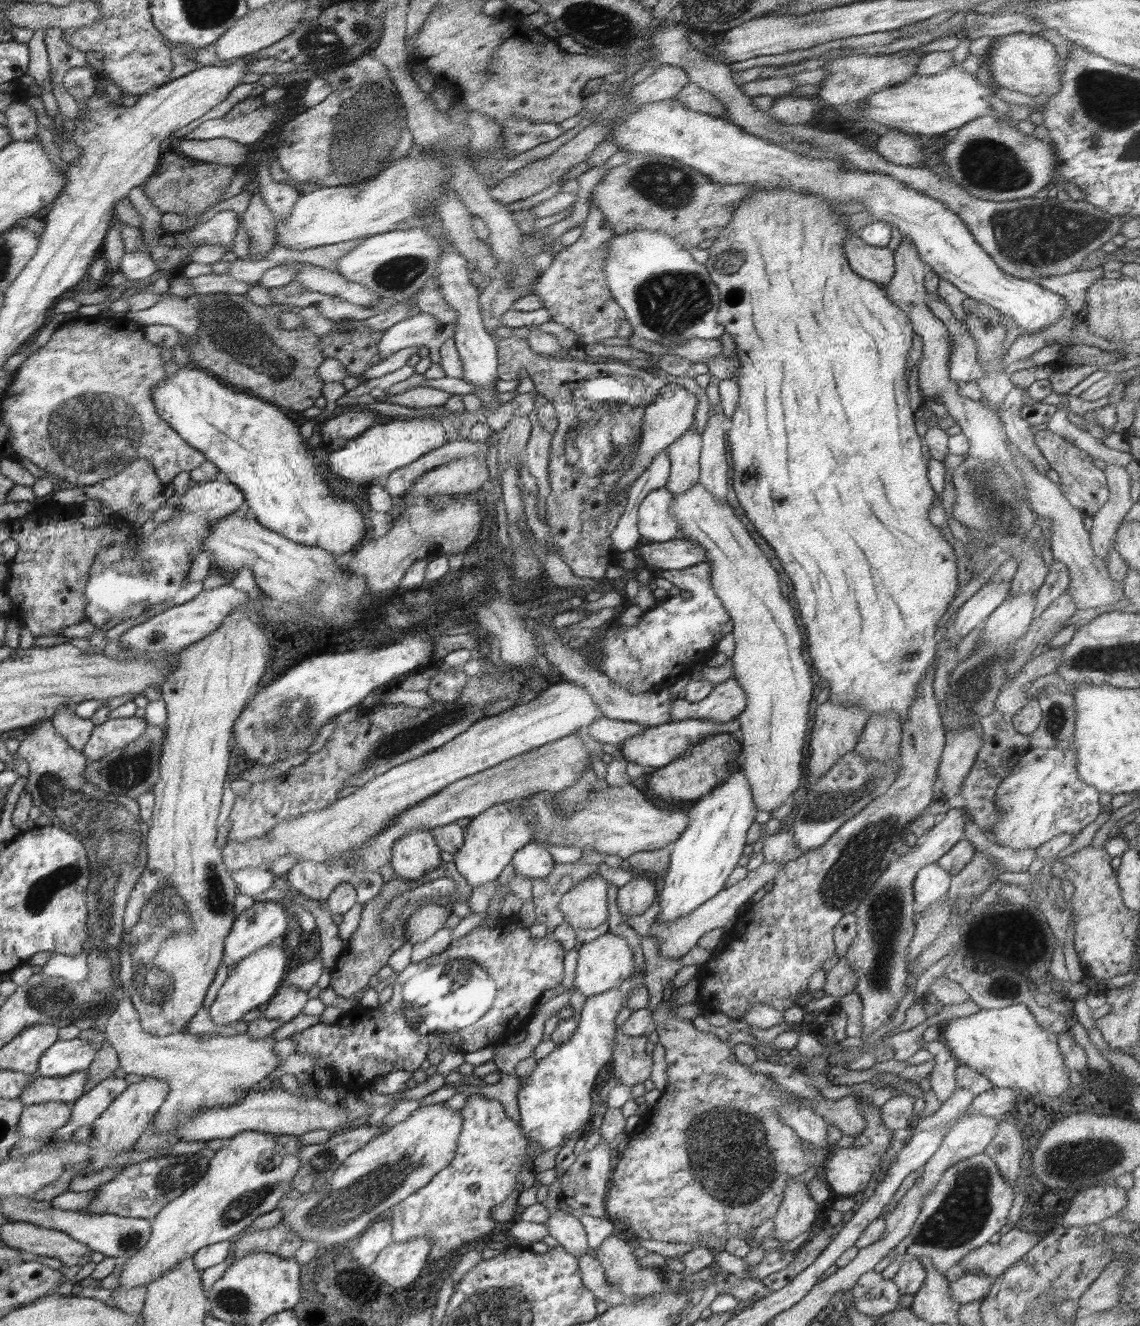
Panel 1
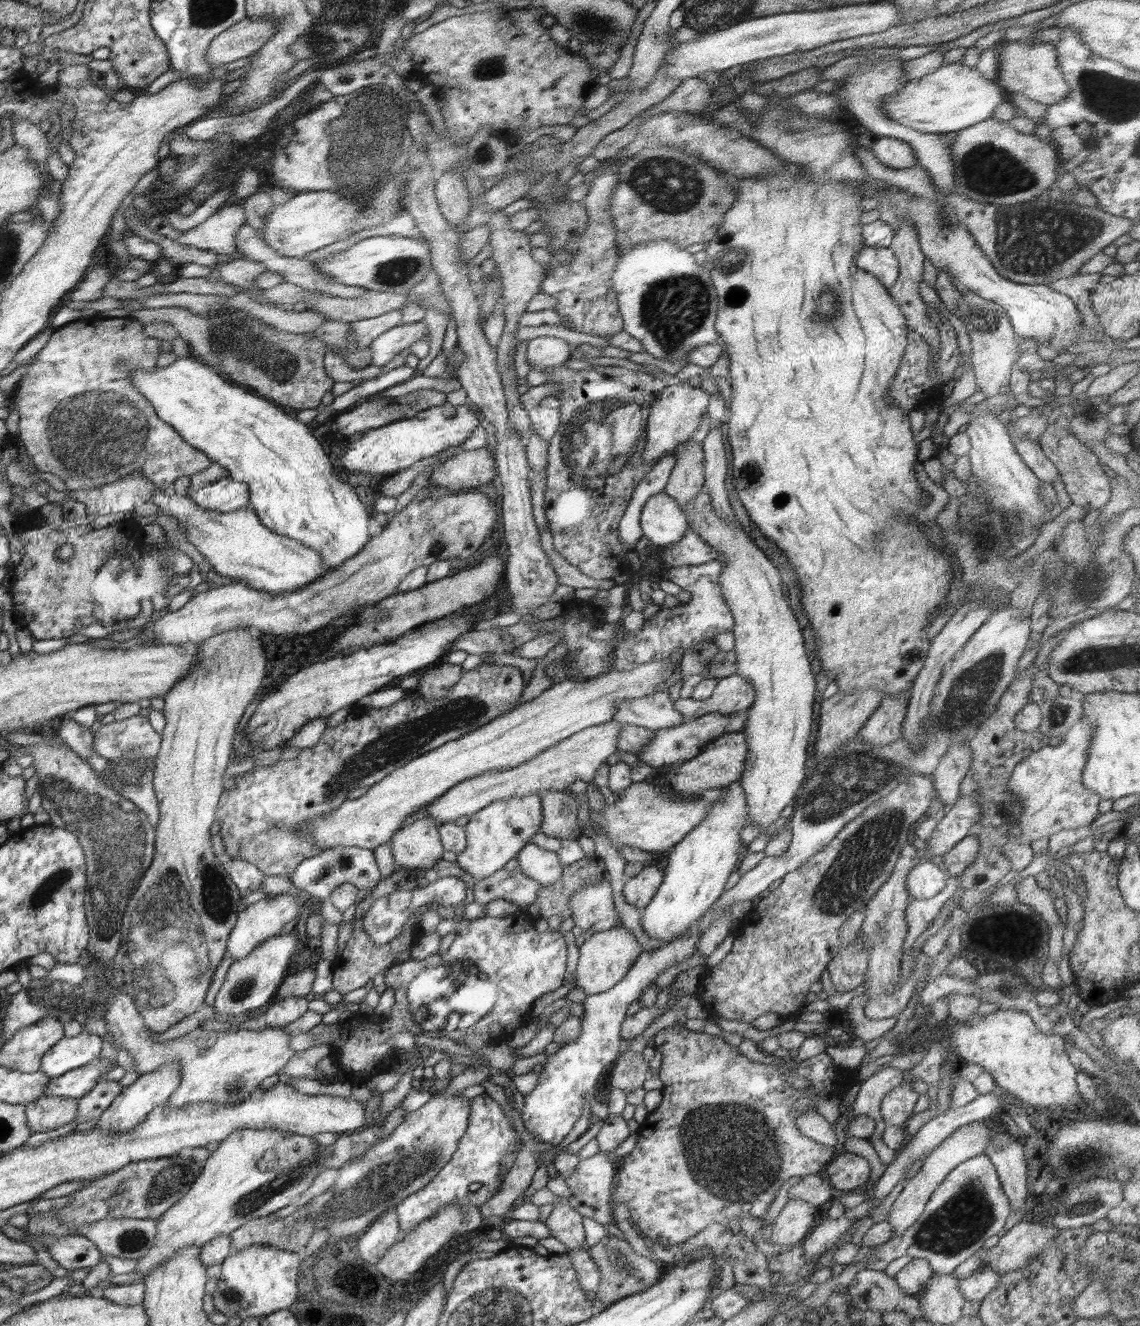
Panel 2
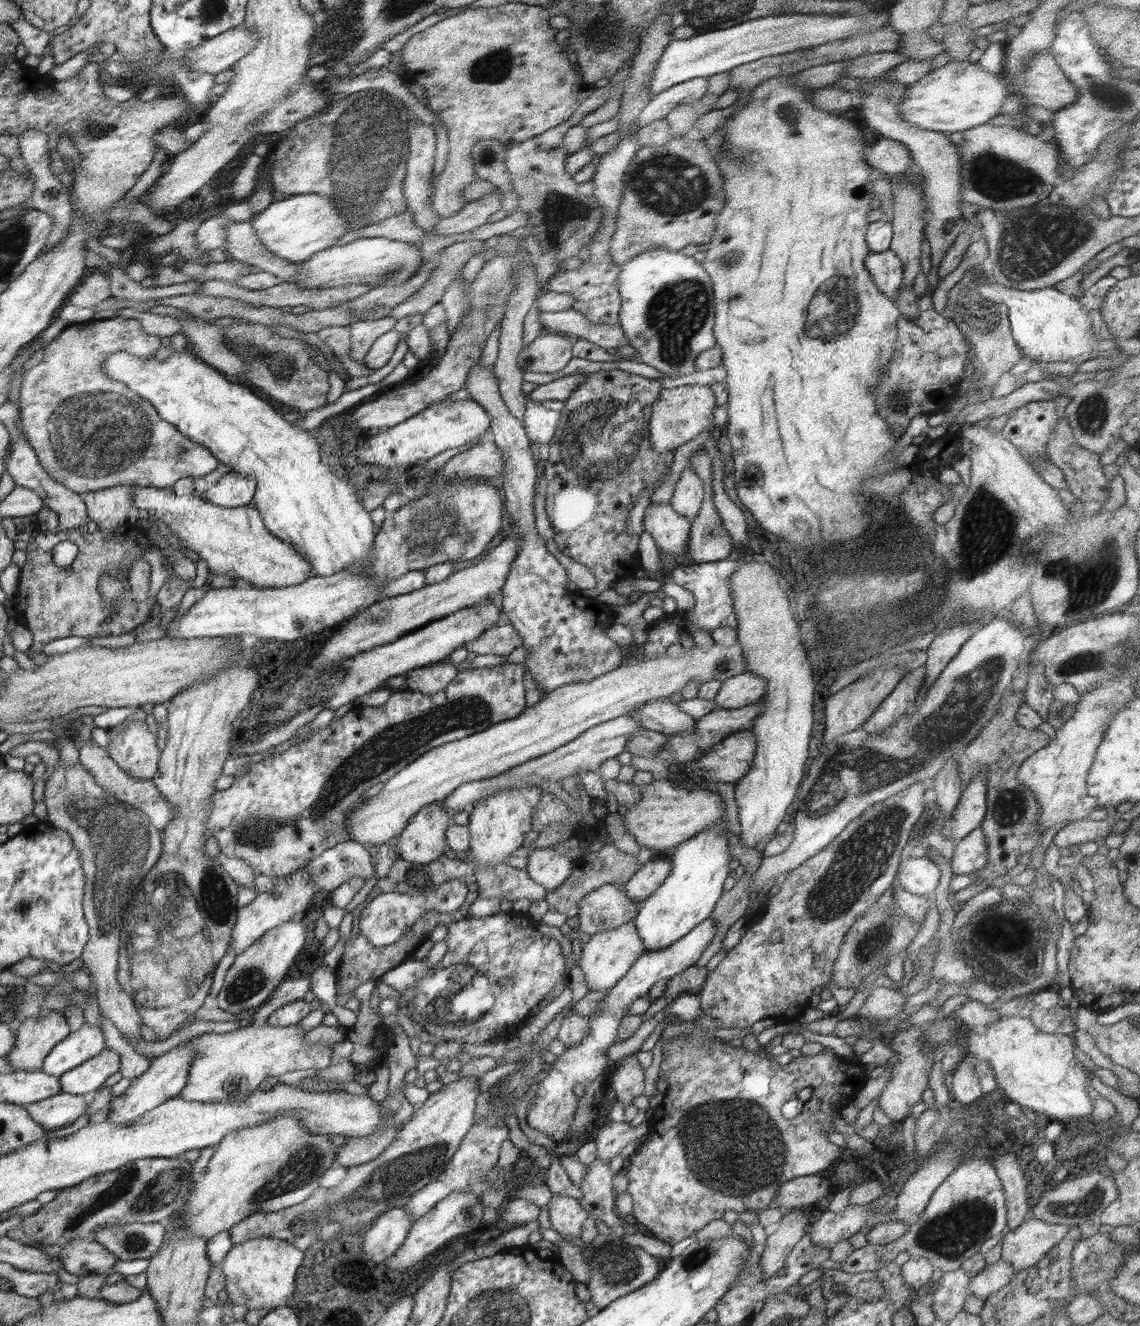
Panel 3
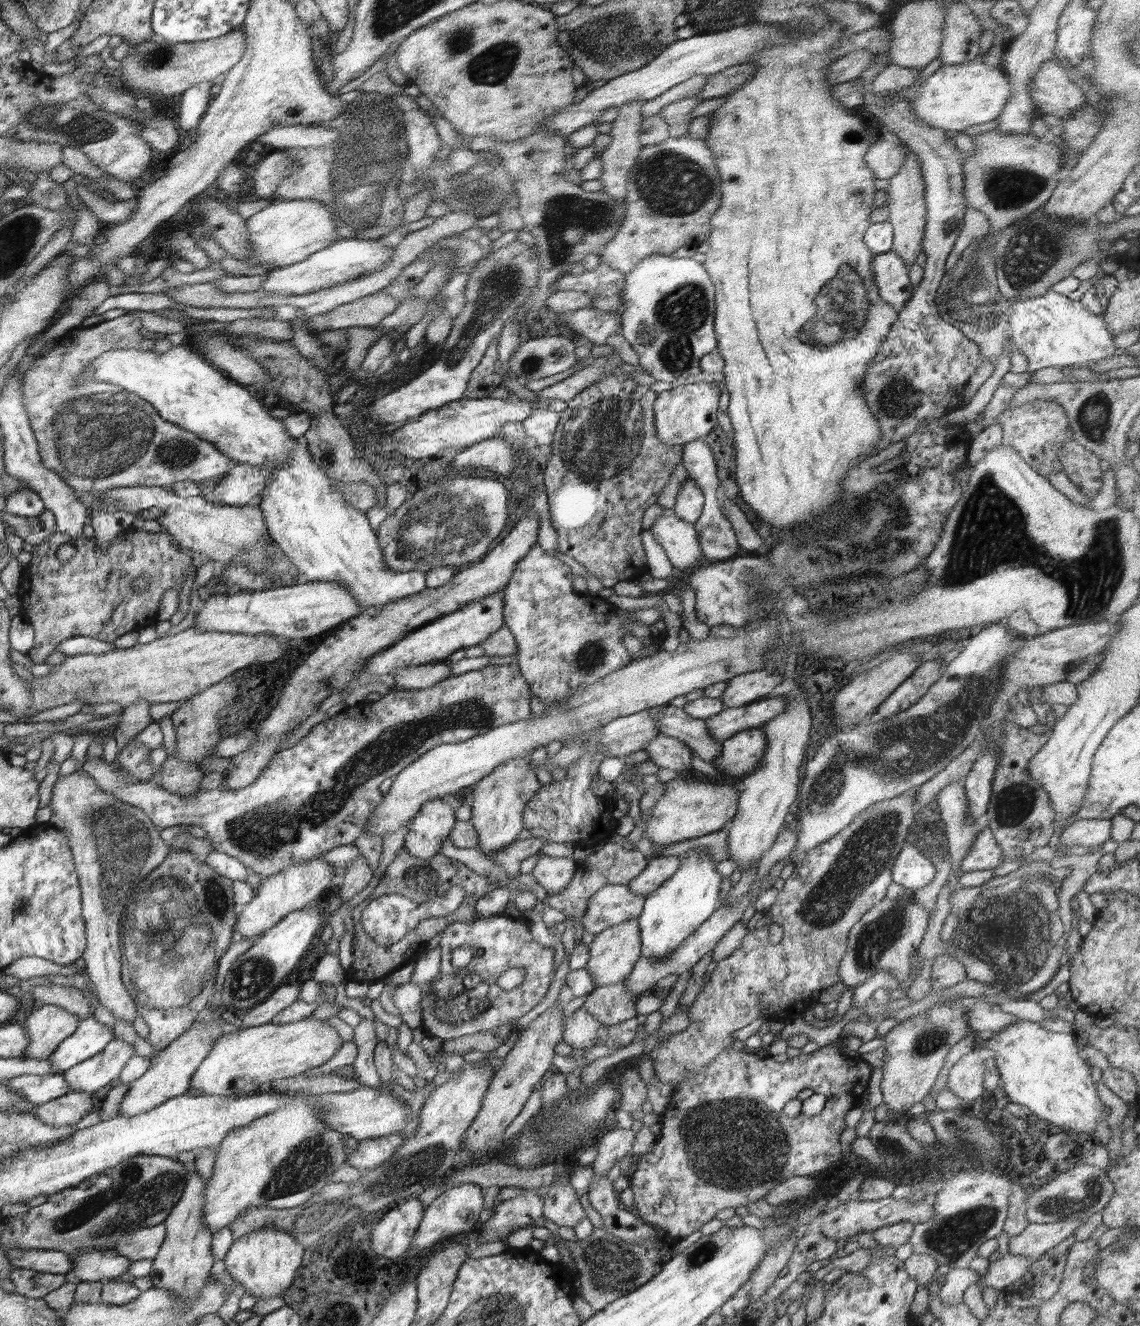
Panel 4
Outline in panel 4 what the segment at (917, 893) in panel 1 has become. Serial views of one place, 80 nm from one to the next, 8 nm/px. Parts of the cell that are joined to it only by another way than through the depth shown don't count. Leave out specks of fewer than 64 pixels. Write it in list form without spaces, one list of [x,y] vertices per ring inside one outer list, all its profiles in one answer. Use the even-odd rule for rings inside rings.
[[[904,843],[892,867],[892,880],[914,892],[930,884],[935,874],[934,863],[917,847]]]

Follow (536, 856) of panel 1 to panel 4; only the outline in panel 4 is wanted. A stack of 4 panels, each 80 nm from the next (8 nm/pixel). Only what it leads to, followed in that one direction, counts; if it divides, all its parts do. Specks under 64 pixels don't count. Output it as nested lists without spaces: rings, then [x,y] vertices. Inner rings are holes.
[[[540,852],[537,855],[538,861],[531,872],[534,880],[541,884],[549,895],[562,892],[574,876],[576,861],[570,856],[552,857]]]

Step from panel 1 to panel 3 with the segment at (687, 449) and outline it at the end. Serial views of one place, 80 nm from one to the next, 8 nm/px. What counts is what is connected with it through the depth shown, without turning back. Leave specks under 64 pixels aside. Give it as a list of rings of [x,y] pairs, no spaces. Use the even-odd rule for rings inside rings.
[[[687,465],[682,470],[680,479],[674,484],[674,493],[669,503],[676,512],[692,520],[700,510],[704,495],[703,480],[692,465]]]

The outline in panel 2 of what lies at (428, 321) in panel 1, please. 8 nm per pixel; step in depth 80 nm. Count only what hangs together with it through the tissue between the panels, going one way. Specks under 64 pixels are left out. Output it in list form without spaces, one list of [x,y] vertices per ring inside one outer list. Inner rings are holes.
[[[423,320],[395,326],[383,332],[369,346],[369,351],[372,352],[372,364],[376,366],[388,364],[396,355],[409,349],[414,342],[418,342],[418,340],[427,335],[428,328]]]

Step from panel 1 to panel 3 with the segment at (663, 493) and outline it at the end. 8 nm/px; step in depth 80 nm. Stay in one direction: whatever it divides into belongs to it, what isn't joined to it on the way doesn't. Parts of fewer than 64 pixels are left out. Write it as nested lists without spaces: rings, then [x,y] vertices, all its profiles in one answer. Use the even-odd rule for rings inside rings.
[[[650,503],[643,518],[643,530],[652,535],[666,554],[690,557],[688,539],[691,520],[676,512],[670,503]]]

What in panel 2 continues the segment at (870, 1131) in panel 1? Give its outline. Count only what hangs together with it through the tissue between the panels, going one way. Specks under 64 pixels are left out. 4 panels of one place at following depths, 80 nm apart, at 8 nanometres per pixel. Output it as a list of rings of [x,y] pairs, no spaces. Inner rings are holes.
[[[849,1151],[836,1155],[825,1169],[830,1185],[843,1191],[860,1188],[871,1174],[868,1160]]]

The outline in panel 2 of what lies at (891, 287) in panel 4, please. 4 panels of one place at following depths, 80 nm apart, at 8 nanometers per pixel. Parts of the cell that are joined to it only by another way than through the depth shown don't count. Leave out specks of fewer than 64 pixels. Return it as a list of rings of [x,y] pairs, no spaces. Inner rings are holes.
[[[862,245],[855,256],[855,263],[860,270],[875,276],[887,289],[897,281],[899,262],[890,247]]]

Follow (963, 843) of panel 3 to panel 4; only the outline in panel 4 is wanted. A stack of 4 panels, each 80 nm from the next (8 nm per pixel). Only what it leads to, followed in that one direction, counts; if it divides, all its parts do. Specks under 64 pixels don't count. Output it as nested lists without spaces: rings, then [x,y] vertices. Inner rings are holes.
[[[985,826],[984,830],[973,840],[959,869],[962,873],[974,870],[993,870],[1000,863],[1002,863],[1000,847],[994,838],[994,833]]]

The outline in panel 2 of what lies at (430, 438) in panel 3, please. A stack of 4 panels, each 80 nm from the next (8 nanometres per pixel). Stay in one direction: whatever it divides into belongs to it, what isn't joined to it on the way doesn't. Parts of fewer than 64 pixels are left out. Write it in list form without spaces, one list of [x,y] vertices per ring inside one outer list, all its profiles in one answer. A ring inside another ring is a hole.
[[[448,401],[428,410],[418,411],[410,418],[402,419],[380,428],[366,431],[350,439],[346,451],[340,456],[340,469],[352,474],[388,474],[406,470],[423,458],[433,457],[436,453],[451,446],[462,445],[479,426],[478,413],[468,405],[452,406]]]

